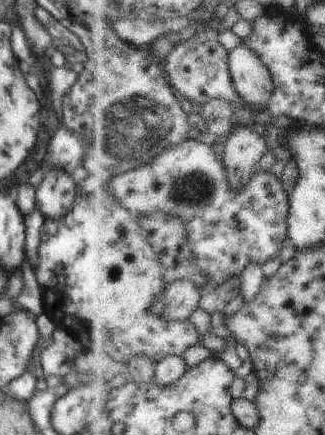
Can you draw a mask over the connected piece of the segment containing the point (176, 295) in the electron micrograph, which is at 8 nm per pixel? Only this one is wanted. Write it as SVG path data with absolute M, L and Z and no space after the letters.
M179 280L171 284L164 293L166 308L162 316L168 320L188 320L205 297L200 285L193 280Z

